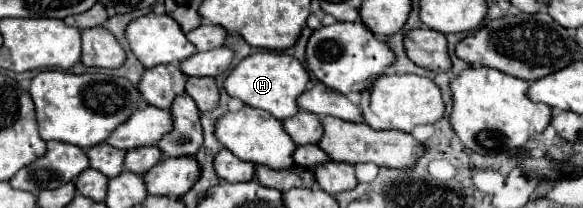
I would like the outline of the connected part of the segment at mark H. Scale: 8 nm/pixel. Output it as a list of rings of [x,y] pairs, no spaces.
[[[254,52],[228,74],[228,78],[224,80],[224,90],[228,96],[238,98],[248,106],[266,110],[276,120],[284,120],[298,112],[296,98],[306,90],[308,80],[308,72],[294,56],[278,52]]]

